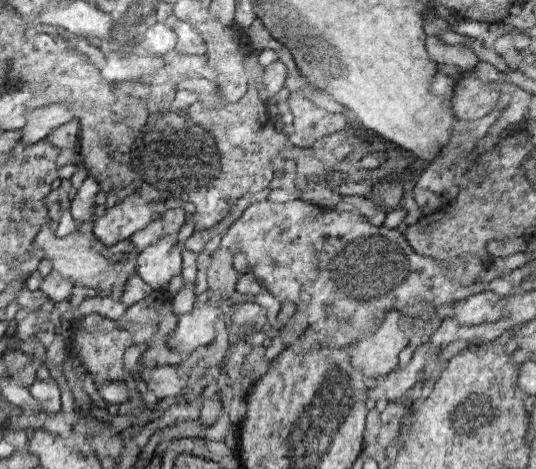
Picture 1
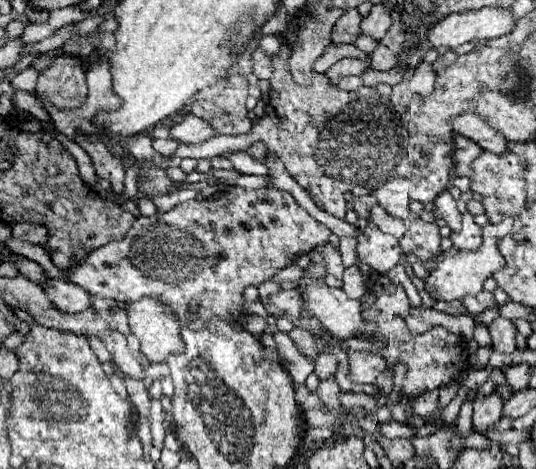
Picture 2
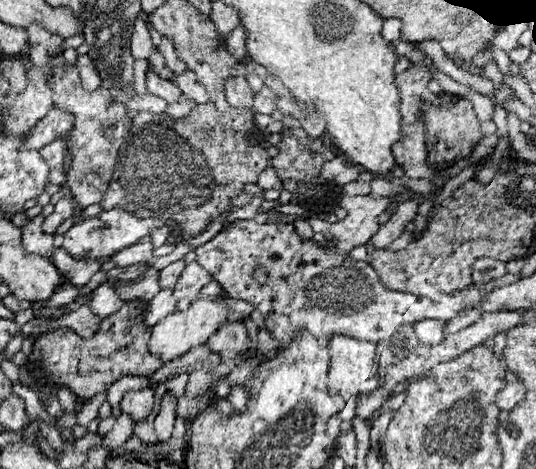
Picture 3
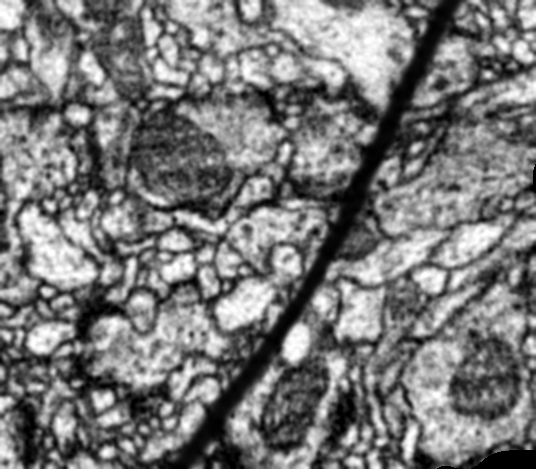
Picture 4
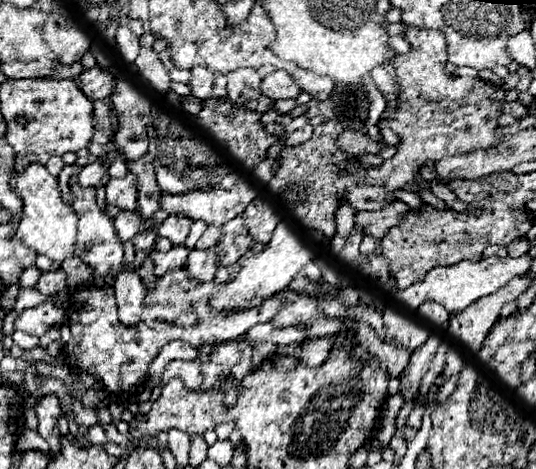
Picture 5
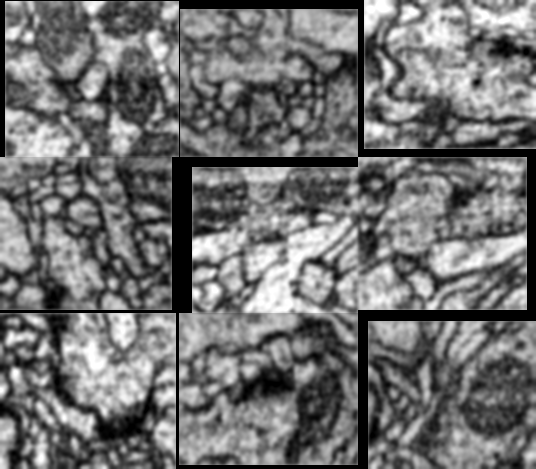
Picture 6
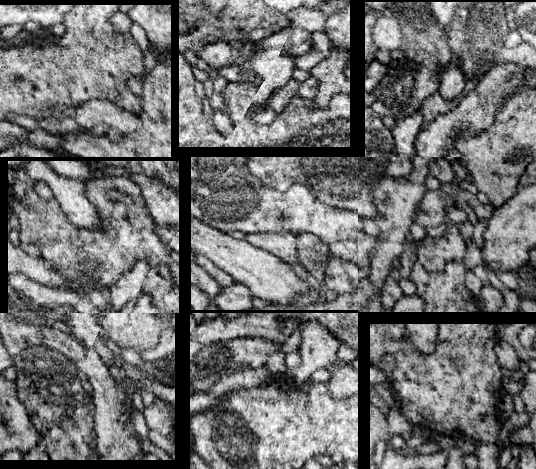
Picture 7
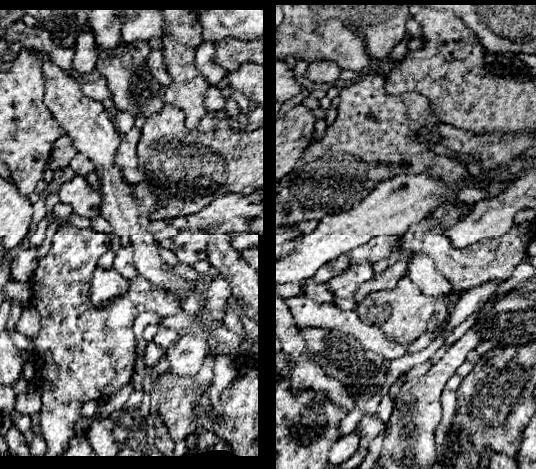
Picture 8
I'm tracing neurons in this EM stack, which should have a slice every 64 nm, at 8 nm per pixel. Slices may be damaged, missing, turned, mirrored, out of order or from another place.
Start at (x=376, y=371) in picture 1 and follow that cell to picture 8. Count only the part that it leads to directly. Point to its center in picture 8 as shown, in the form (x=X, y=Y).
(x=405, y=313)

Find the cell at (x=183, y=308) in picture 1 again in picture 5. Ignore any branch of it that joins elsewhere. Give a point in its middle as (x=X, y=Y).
(x=202, y=264)

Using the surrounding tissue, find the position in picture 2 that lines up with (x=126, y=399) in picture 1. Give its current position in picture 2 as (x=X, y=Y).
(x=406, y=412)

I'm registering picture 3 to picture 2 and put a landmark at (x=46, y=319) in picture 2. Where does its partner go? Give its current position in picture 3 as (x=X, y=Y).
(x=464, y=351)

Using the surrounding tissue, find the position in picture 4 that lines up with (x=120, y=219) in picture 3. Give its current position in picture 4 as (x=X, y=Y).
(x=146, y=207)

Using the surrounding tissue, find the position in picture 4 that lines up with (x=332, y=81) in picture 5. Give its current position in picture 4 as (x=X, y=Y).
(x=344, y=62)

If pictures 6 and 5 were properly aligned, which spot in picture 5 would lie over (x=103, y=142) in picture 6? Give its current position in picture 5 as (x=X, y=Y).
(x=122, y=107)

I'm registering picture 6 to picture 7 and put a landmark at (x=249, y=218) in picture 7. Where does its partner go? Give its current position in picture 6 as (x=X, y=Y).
(x=299, y=205)

